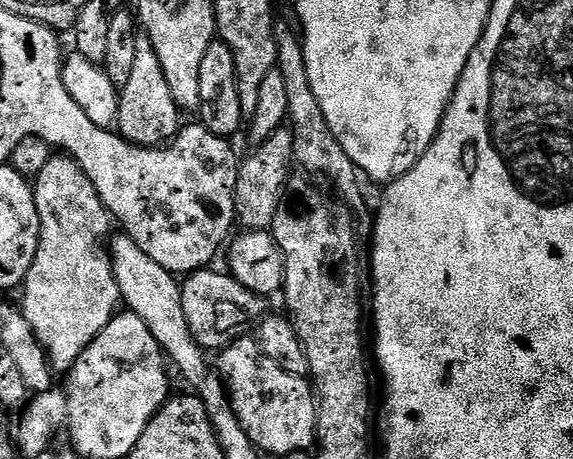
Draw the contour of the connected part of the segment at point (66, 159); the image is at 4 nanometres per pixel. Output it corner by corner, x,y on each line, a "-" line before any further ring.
69,154
51,155
32,185
40,216
39,249
24,283
26,301
20,304
20,311
46,352
51,369
66,374
120,308
118,283
107,252
112,217
88,174

